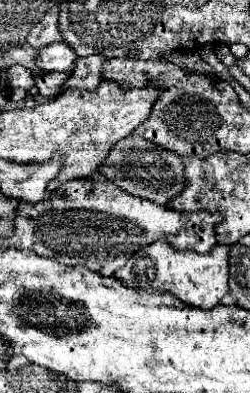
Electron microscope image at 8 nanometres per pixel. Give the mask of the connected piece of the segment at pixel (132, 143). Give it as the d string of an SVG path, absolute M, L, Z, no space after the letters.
M130 134L128 138L118 140L118 144L114 144L114 150L110 150L110 154L98 166L98 172L124 192L152 202L156 196L164 196L164 200L170 202L170 198L176 198L186 188L182 158L162 146L146 142L146 138L138 138L138 134Z

